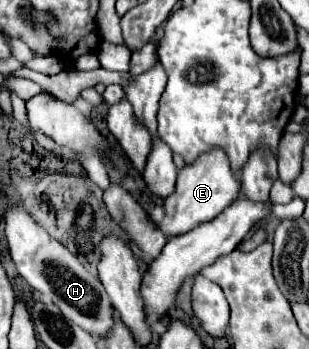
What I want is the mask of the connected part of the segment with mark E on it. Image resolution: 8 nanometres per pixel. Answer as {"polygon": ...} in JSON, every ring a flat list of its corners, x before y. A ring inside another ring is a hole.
{"polygon":[[214,149,206,155,202,155,202,159,194,161,192,165,186,165,176,179,176,189,174,193,170,193,164,203,164,217,160,221,156,221,158,229,162,229,162,233,170,239,170,237,178,237,182,233,192,231,194,227,212,221,216,215,220,215,236,197,240,191,240,181,238,177,230,171,230,163,226,153,222,153,220,149]]}

